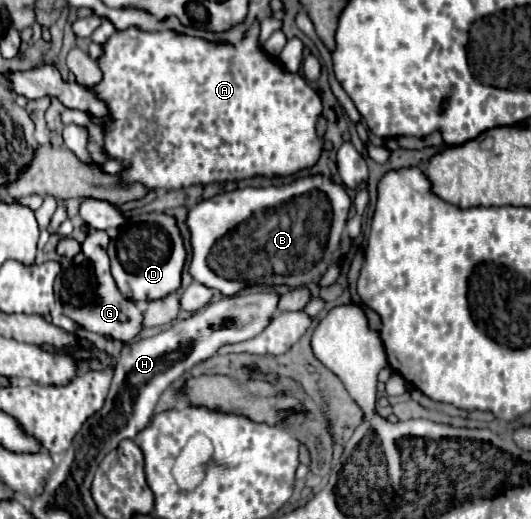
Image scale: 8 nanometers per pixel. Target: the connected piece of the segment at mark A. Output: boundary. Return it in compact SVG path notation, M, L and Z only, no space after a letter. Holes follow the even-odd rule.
M258 22L244 34L242 42L238 46L230 46L230 44L212 44L206 42L202 38L192 38L192 36L182 36L176 32L140 32L136 28L124 30L124 32L114 32L112 38L102 46L104 48L104 56L100 58L98 66L102 68L102 82L94 88L94 92L98 94L98 98L102 98L108 108L110 108L110 116L106 118L94 118L92 120L104 128L104 140L106 140L106 152L110 158L118 158L124 164L122 170L122 180L124 182L142 182L148 188L164 188L164 190L180 190L180 188L188 188L192 184L210 184L210 182L230 182L230 180L246 180L246 178L254 178L254 176L266 176L266 178L274 178L274 176L292 176L300 170L312 168L320 154L322 154L322 140L316 136L316 120L322 112L322 102L320 96L306 84L306 80L298 74L288 74L284 72L284 68L270 56L266 56L262 52L262 48L258 46ZM160 122L160 130L156 130L156 134L150 132L150 124Z

